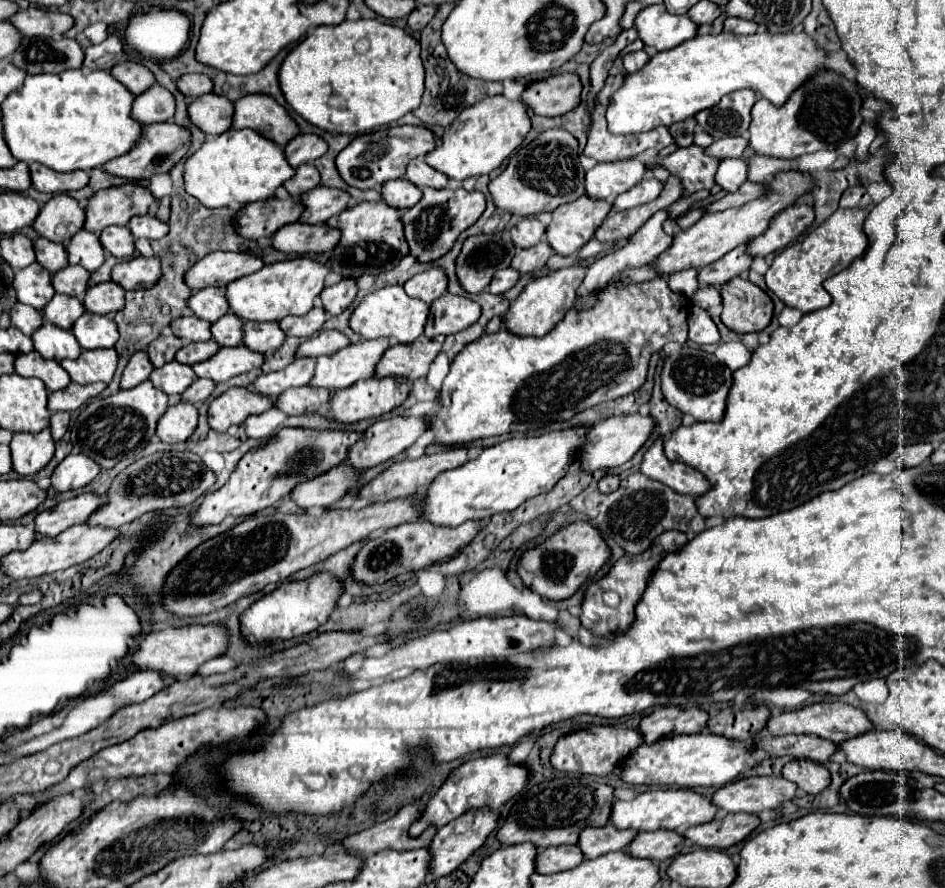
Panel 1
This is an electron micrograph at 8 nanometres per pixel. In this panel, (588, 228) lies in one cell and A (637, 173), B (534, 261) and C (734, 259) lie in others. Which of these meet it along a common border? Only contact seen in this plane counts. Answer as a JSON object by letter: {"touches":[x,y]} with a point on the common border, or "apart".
{"A":{"touches":[595,200]},"B":{"touches":[547,245]},"C":"apart"}

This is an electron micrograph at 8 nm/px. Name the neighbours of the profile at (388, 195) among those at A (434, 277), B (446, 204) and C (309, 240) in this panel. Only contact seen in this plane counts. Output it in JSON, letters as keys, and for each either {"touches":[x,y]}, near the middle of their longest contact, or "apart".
{"A":"apart","B":{"touches":[416,202]},"C":"apart"}

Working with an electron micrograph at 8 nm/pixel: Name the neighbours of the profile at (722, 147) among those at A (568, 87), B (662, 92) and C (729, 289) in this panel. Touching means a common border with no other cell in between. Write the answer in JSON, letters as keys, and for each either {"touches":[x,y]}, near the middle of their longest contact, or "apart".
{"A":"apart","B":"apart","C":"apart"}

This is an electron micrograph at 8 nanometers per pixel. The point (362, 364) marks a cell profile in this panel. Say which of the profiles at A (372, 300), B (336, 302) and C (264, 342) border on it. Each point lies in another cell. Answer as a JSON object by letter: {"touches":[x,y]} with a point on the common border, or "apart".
{"A":{"touches":[377,338]},"B":"apart","C":"apart"}

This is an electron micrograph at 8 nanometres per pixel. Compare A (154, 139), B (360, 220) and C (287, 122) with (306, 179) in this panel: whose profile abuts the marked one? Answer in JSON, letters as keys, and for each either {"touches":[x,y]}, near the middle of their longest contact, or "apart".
{"A":"apart","B":"apart","C":"apart"}

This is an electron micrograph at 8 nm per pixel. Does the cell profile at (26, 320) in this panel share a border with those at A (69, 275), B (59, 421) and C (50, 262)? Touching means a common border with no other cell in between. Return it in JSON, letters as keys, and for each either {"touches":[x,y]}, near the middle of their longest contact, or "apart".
{"A":"apart","B":"apart","C":"apart"}

